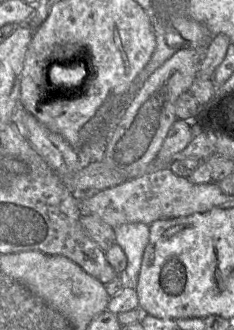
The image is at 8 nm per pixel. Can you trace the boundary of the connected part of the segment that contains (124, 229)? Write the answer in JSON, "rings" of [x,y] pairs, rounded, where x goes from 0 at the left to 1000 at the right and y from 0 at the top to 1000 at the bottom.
{"rings":[[[620,676],[521,679],[487,691],[496,736],[526,755],[543,779],[543,809],[509,836],[530,870],[581,879],[598,830],[611,770],[637,733],[637,682]]]}

